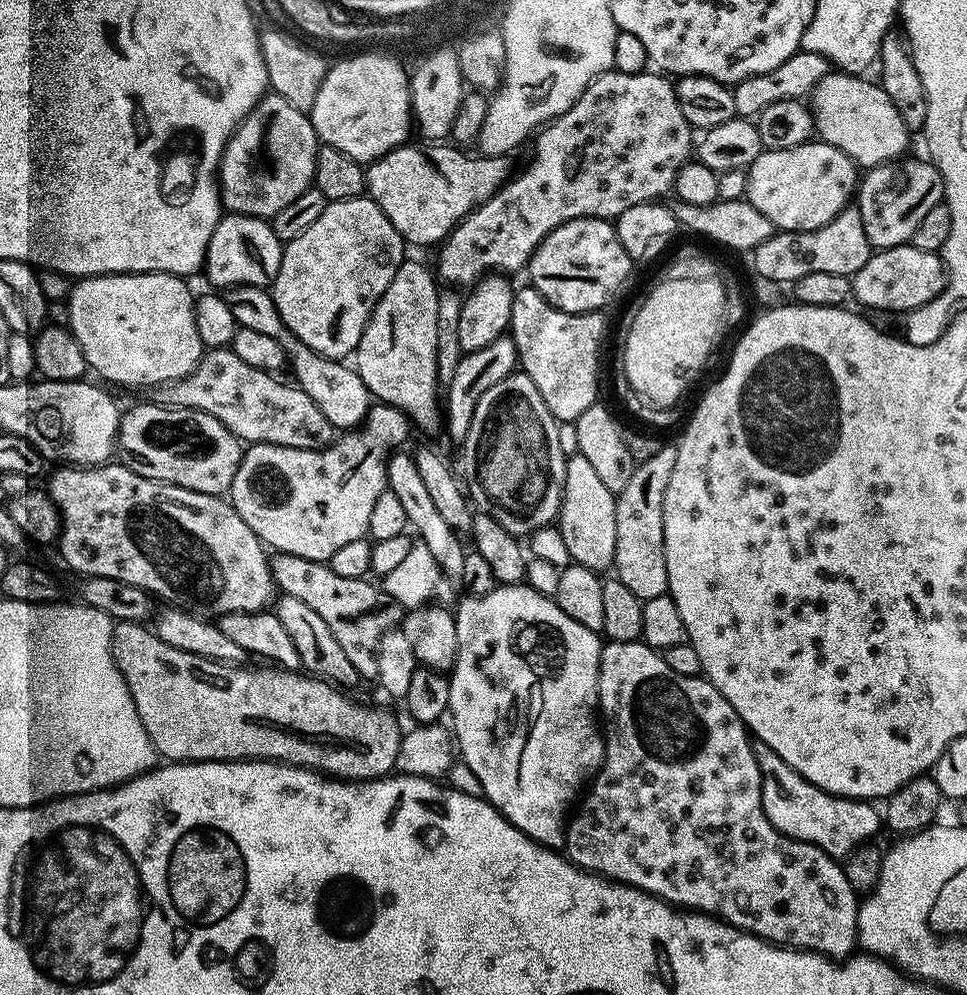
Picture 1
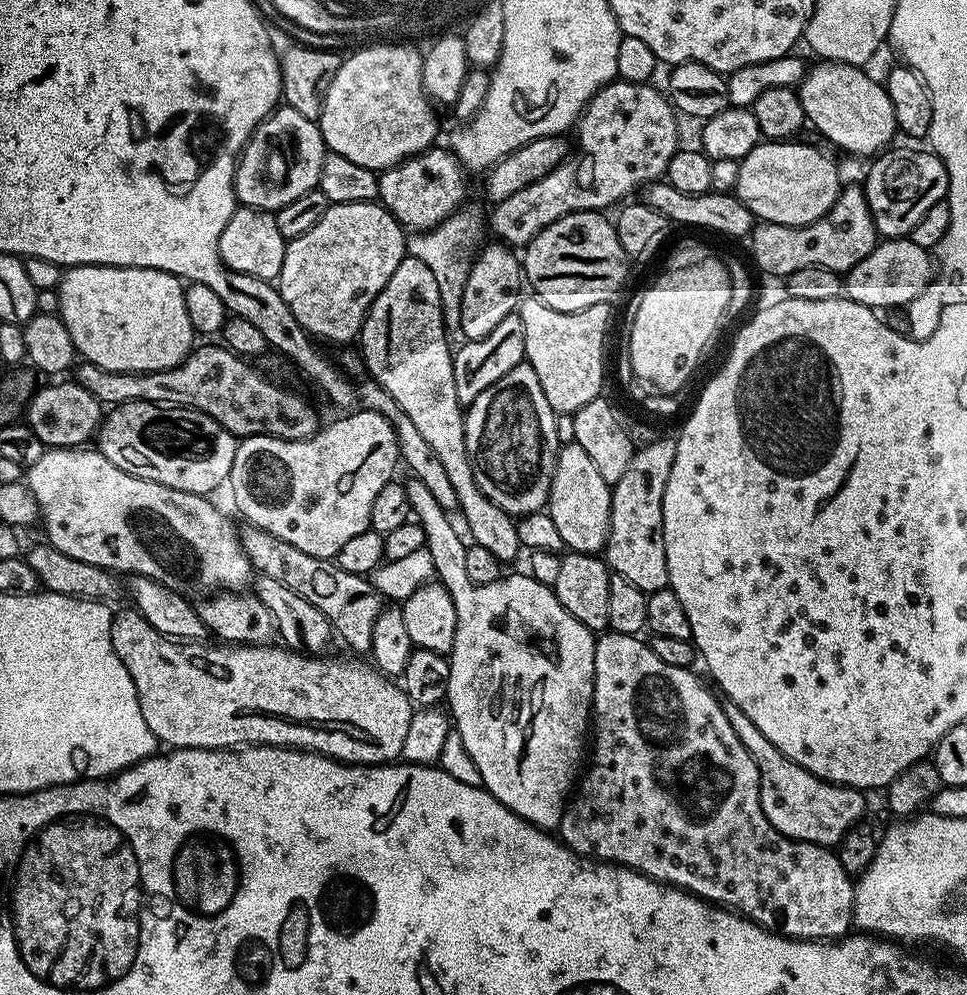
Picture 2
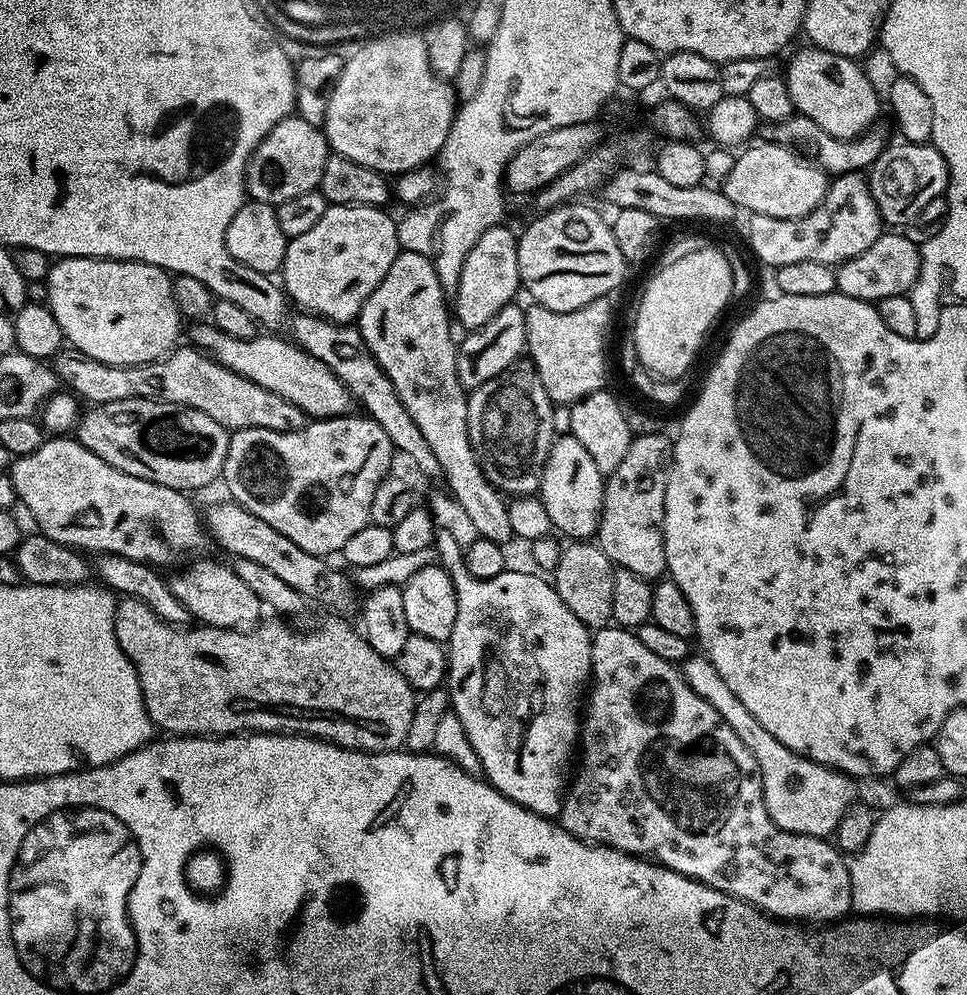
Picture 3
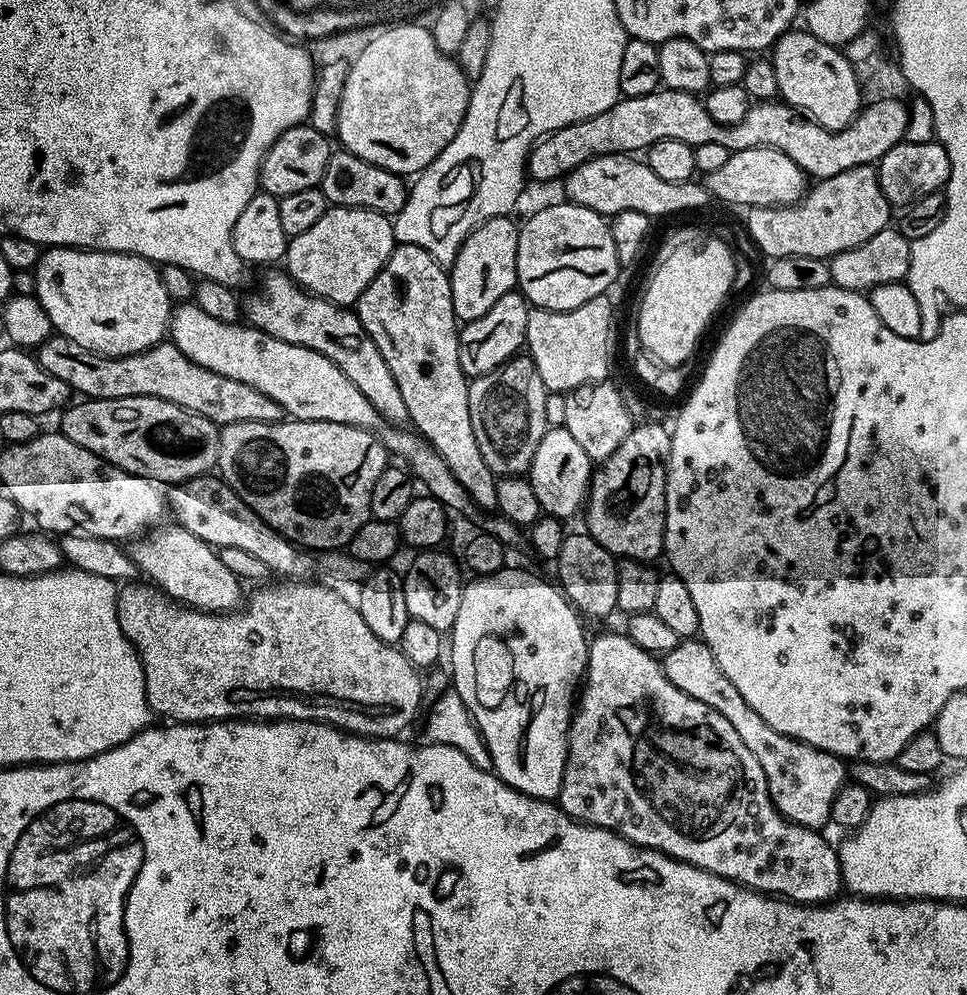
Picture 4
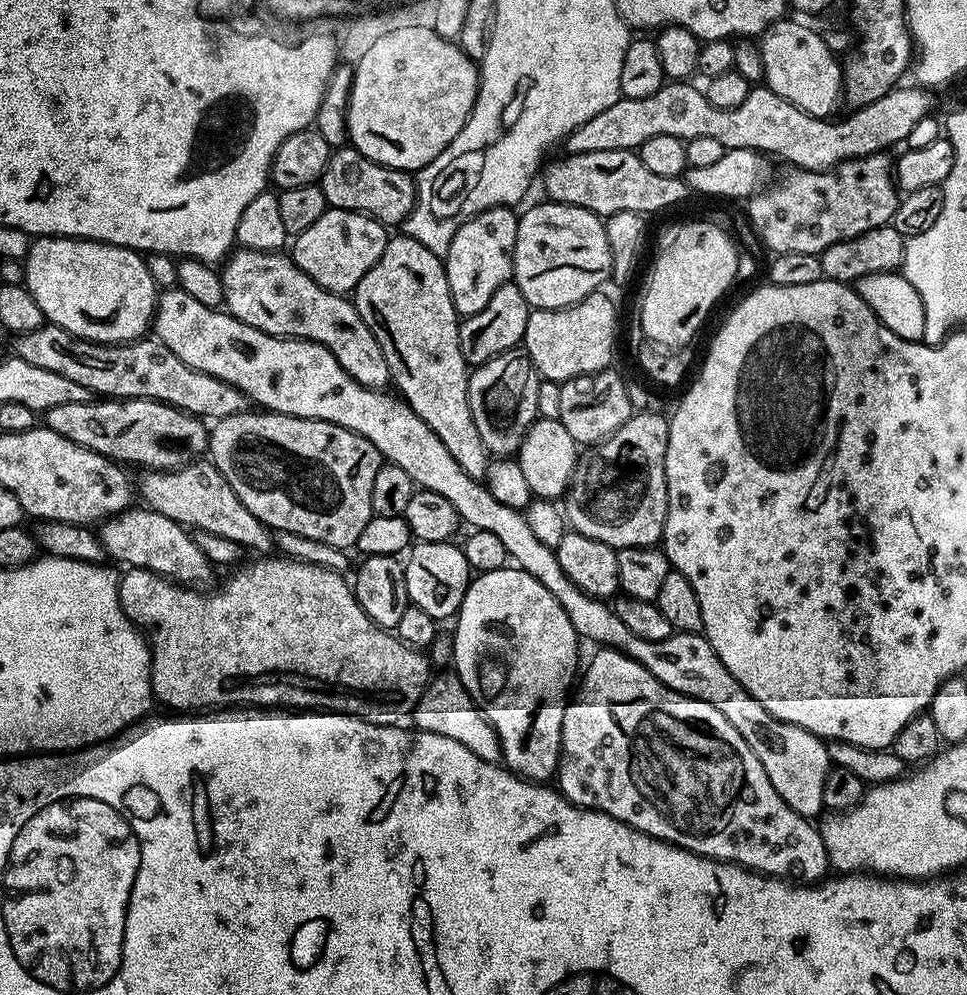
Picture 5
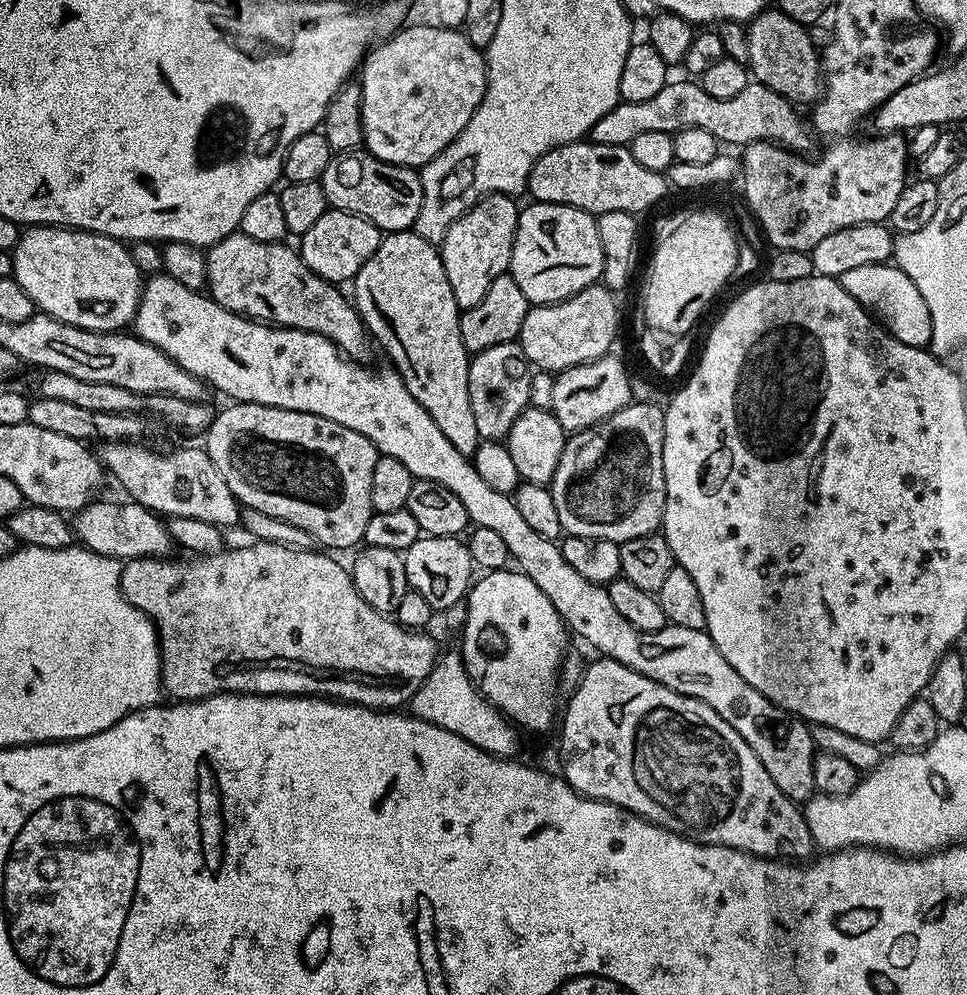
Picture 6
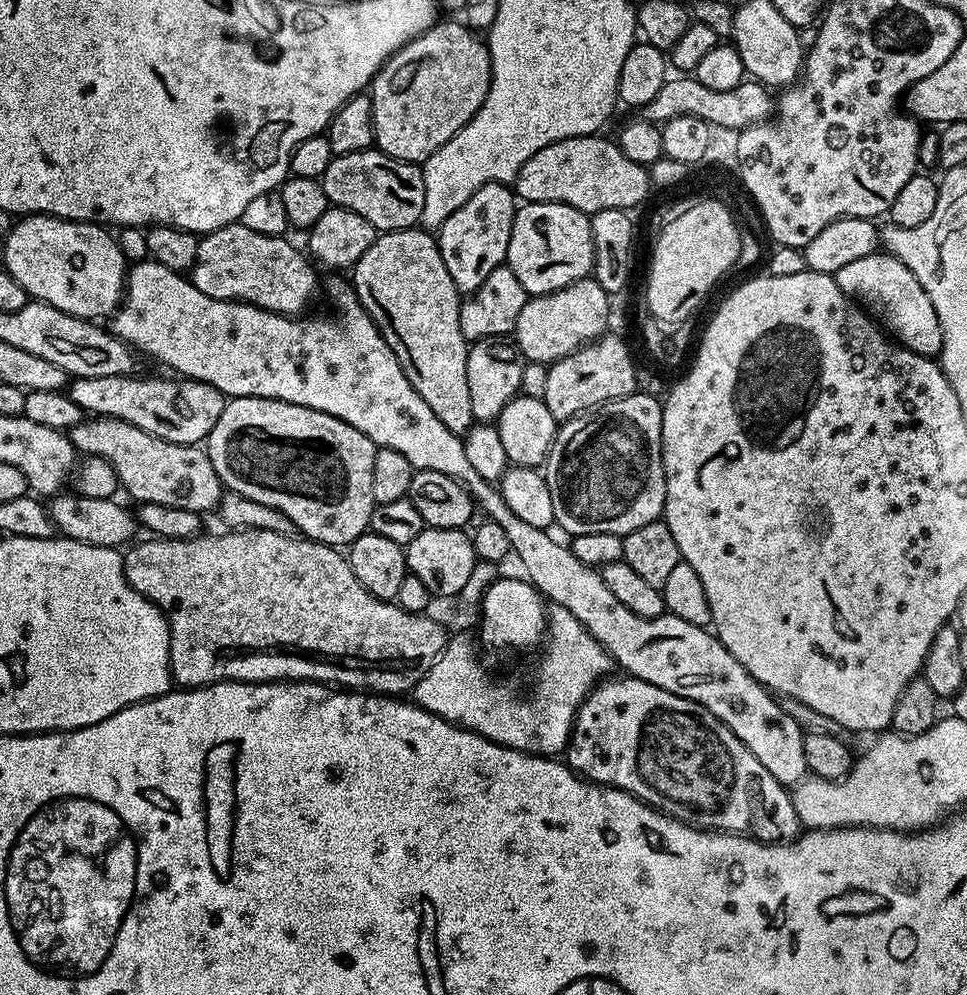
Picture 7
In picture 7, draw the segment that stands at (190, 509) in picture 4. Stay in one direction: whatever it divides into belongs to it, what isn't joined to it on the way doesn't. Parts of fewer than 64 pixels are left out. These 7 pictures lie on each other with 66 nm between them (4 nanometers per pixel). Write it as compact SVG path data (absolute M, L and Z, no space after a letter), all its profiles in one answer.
M97 416L95 418L81 419L80 423L67 429L68 441L75 446L77 453L85 457L97 456L110 466L116 475L116 483L121 489L124 488L140 504L157 504L158 506L178 506L178 510L190 510L207 514L215 509L220 503L222 485L214 466L210 462L207 451L195 444L175 444L166 442L146 430L138 430L130 422L122 422L118 418L106 418Z

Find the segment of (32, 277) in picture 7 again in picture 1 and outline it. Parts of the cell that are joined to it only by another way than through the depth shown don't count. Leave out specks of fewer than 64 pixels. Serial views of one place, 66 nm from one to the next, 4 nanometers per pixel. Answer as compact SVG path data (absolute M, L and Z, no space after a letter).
M123 272L113 276L85 276L77 279L73 283L71 292L68 293L67 306L69 308L69 322L67 327L72 336L82 346L85 365L92 368L101 376L101 381L109 385L121 384L124 388L145 388L151 390L162 384L172 384L175 380L186 378L196 369L200 357L204 355L206 349L202 338L198 338L198 326L194 326L194 292L188 289L189 281L179 276L171 276L169 272Z

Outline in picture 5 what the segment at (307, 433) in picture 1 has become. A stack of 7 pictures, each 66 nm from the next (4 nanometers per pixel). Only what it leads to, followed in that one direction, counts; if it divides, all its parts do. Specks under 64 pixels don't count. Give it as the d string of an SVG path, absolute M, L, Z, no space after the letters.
M45 323L44 327L38 330L16 336L14 342L16 342L15 355L30 362L30 366L42 366L42 370L54 370L54 374L62 374L62 378L70 378L73 382L78 382L78 386L86 386L100 398L161 400L163 404L173 404L183 412L207 418L212 422L249 411L250 408L250 401L242 390L230 386L230 382L222 382L222 378L214 378L202 370L186 366L186 362L182 362L182 358L178 358L174 350L170 350L155 338L133 340L131 344L95 344L62 330L57 324Z

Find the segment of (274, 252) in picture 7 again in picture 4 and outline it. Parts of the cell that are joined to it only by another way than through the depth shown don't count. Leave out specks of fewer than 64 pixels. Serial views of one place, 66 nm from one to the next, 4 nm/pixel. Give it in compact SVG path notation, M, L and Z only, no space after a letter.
M287 271L272 272L264 280L264 292L256 292L242 304L242 312L247 323L253 328L261 328L266 334L278 338L282 342L290 342L298 346L306 346L310 350L318 350L378 410L381 421L392 426L404 426L409 423L406 402L402 399L402 390L398 390L398 382L394 382L394 374L390 374L390 366L386 366L386 358L382 358L382 350L374 346L374 338L366 334L359 316L351 307L335 304L314 296L301 288Z

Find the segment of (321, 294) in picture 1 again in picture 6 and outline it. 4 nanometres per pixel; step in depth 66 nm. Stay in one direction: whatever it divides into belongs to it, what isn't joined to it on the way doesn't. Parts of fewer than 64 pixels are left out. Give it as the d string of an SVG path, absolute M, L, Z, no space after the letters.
M329 207L328 211L322 214L322 218L318 218L318 222L314 222L314 226L310 226L310 230L306 230L306 234L299 237L298 251L302 262L306 262L306 266L310 266L314 274L318 274L330 284L340 286L343 285L343 280L355 280L358 270L362 270L374 250L378 250L381 239L380 229L366 218Z

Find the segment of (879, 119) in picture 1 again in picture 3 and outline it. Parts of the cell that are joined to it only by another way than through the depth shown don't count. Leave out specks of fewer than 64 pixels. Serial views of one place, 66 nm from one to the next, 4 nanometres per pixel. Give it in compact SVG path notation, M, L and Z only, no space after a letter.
M815 46L807 47L793 54L792 61L788 64L788 72L786 71L793 109L799 115L813 120L819 128L826 130L826 134L834 134L834 138L854 140L863 132L869 131L879 121L876 119L880 116L880 104L882 108L881 93L880 96L876 93L871 78L856 65L859 63L853 57L830 54Z

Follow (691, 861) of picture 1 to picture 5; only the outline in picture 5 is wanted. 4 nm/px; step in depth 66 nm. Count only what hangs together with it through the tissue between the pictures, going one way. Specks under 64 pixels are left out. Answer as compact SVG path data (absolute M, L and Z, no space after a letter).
M601 647L600 652L592 661L587 664L582 672L584 685L580 688L580 693L575 693L574 699L564 708L562 714L562 742L560 743L560 764L556 767L555 783L558 791L568 799L571 804L576 804L580 808L589 808L595 812L606 814L610 818L618 818L626 826L638 830L647 836L653 836L659 840L678 848L685 848L687 852L693 852L699 856L705 856L711 860L722 860L726 864L739 864L741 868L748 869L762 876L774 876L777 878L791 878L796 882L820 882L829 875L830 865L826 846L822 842L822 834L819 827L809 817L798 814L786 806L786 802L770 786L770 778L766 778L766 770L762 762L750 750L750 746L738 734L722 714L710 702L696 700L692 696L683 696L680 692L675 692L666 687L646 666L642 666L637 660L631 660L629 656L619 652L617 648Z

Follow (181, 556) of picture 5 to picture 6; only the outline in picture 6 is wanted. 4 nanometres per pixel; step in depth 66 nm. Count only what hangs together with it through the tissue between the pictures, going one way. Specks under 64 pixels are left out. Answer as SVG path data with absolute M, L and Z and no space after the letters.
M100 498L81 508L70 520L75 539L91 552L121 562L137 560L143 556L167 557L174 543L161 517L140 504L123 503L111 504Z

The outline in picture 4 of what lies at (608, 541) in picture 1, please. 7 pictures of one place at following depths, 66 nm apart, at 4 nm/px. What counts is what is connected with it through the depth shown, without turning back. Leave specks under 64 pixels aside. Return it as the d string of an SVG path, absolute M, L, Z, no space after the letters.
M549 427L547 434L542 438L542 442L538 442L538 450L534 450L534 458L528 467L526 478L532 483L534 498L538 498L541 513L555 516L557 520L564 522L567 521L567 516L572 516L579 508L581 511L585 507L593 475L594 462L588 457L586 450L582 450L582 446L578 446L574 434L570 434L570 430L563 427Z

